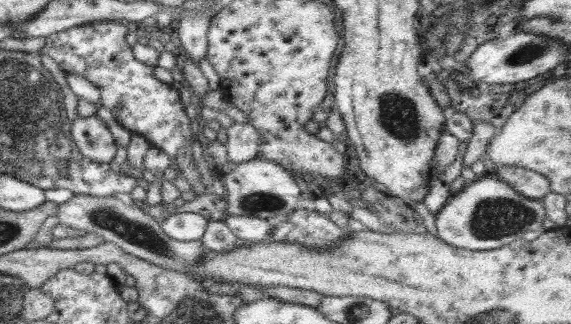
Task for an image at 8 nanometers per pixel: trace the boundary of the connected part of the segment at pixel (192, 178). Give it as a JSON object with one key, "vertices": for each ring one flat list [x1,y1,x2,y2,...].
{"vertices":[[95,21,80,24,47,37,45,46,40,50,39,55,43,62,43,67,52,74,52,78,60,86,61,93,64,95,66,117,69,118,70,123,79,118,77,112,79,98,73,93,69,83,67,83,68,74,79,74,81,78,89,80,89,82,99,88,103,94,103,106,111,111,113,117,121,126,124,126,129,132,145,138,149,142,149,146,156,148,159,153,167,154,171,159,169,166,181,170,177,177,189,180,197,194,208,192,210,190,201,183,201,175,199,174,199,169,197,169,197,163,193,159,190,119,187,117,180,94,168,84,163,84,163,82,157,80,154,75,155,67,145,65,135,59,132,46,125,41,125,36,127,36,130,29,131,27,127,23,120,21]]}

